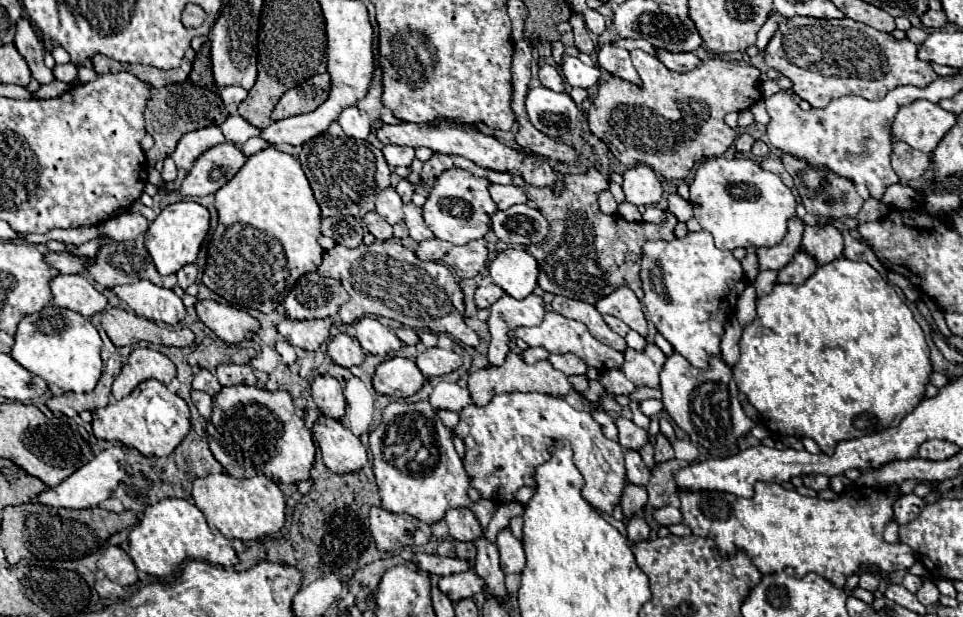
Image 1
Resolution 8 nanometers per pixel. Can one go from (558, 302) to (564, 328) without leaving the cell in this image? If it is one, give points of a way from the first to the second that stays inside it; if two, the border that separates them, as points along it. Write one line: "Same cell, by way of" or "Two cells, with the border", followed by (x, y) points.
Two cells, with the border (549, 309), (556, 311), (559, 315), (563, 315), (563, 317), (567, 317), (567, 319), (576, 319), (581, 323), (585, 323), (595, 339), (615, 349)

